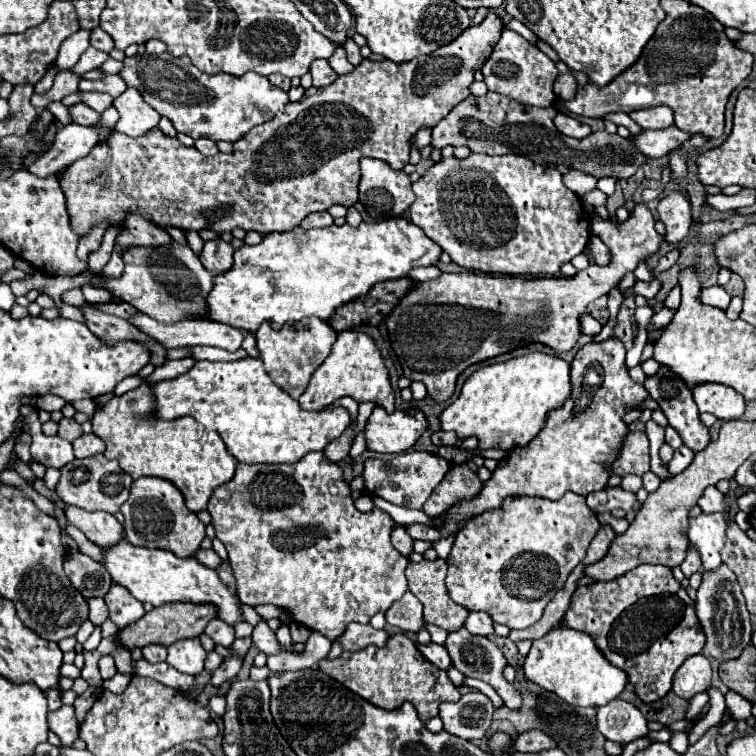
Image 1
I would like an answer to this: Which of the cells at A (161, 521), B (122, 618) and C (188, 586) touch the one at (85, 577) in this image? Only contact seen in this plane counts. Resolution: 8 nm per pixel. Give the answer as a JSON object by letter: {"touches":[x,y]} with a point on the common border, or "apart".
{"A":"apart","B":{"touches":[108,590]},"C":{"touches":[107,571]}}

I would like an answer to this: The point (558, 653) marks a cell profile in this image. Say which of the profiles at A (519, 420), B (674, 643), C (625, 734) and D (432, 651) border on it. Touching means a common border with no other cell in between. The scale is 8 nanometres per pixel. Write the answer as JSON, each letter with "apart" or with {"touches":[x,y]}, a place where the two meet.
{"A":"apart","B":{"touches":[598,649]},"C":{"touches":[607,702]},"D":"apart"}

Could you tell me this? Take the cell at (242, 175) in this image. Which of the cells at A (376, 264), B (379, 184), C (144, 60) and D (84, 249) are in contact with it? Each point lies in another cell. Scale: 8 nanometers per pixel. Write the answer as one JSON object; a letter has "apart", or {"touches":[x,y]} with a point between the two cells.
{"A":{"touches":[282,231]},"B":{"touches":[376,158]},"C":{"touches":[261,124]},"D":{"touches":[93,230]}}

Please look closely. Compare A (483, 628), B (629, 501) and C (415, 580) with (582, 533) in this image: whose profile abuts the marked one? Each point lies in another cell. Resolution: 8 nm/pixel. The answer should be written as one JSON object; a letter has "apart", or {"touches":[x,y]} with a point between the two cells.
{"A":{"touches":[484,612]},"B":{"touches":[589,506]},"C":{"touches":[447,590]}}

